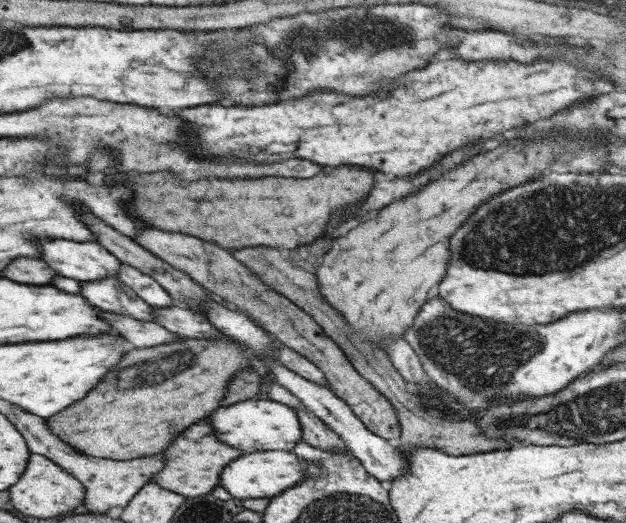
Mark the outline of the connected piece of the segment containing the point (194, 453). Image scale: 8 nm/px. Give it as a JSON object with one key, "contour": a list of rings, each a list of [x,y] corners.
{"contour":[[[209,421],[195,423],[193,427],[187,427],[181,435],[175,436],[169,443],[169,447],[163,451],[163,468],[151,476],[148,482],[155,482],[158,486],[173,491],[183,498],[199,497],[199,495],[209,494],[219,483],[219,474],[227,464],[233,462],[241,455],[241,451],[227,447],[225,443],[219,443],[213,435],[213,428]]]}

